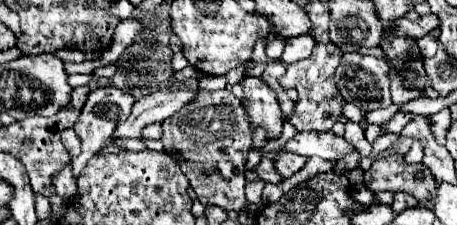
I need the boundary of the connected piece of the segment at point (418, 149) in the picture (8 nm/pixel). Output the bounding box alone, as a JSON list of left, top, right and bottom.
[404,140,423,164]

